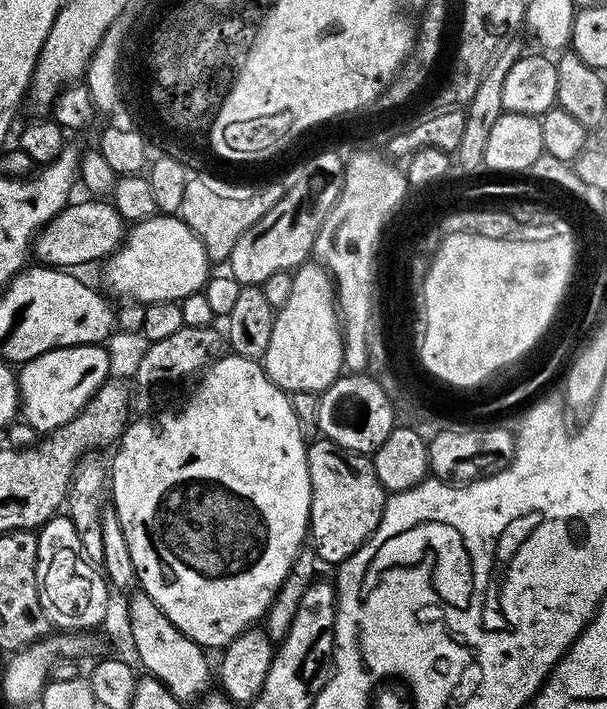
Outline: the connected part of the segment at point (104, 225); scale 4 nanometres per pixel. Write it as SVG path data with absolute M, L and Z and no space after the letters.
M106 200L87 201L65 205L59 215L39 233L34 242L34 254L41 259L39 261L43 265L61 270L76 270L78 266L111 257L125 241L126 222L113 203Z

